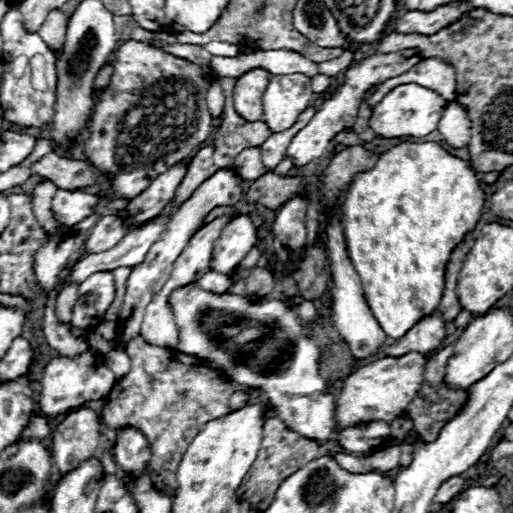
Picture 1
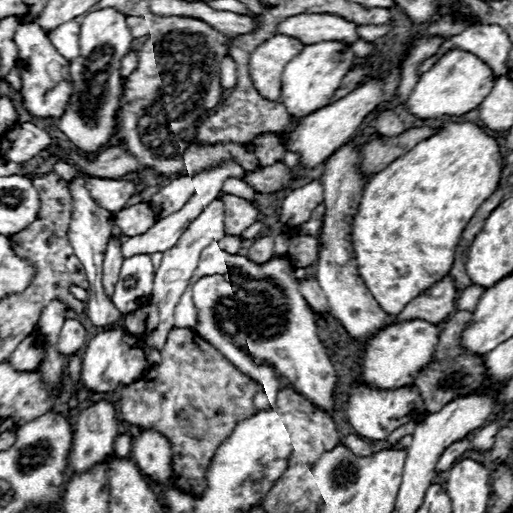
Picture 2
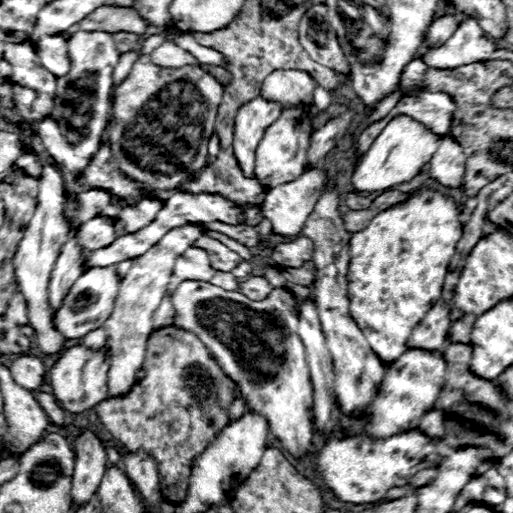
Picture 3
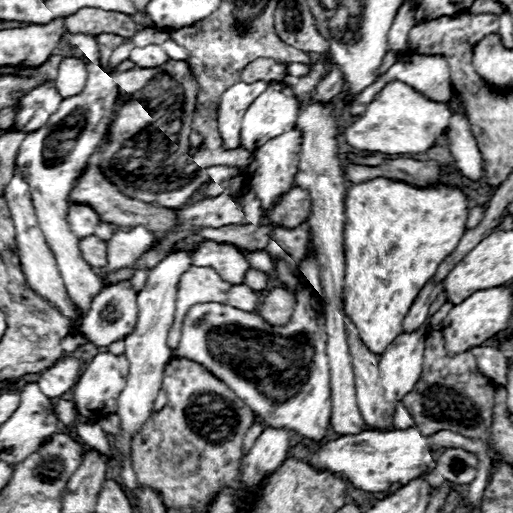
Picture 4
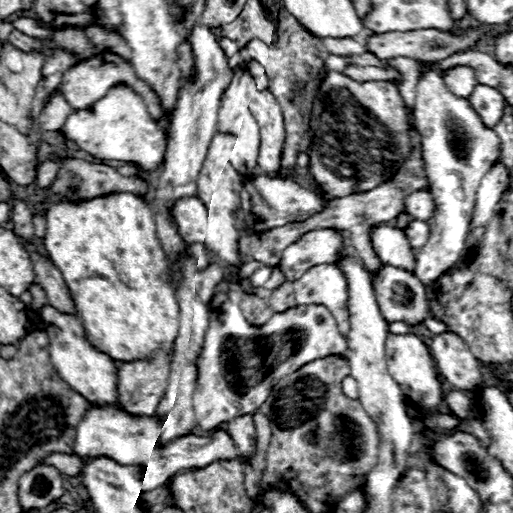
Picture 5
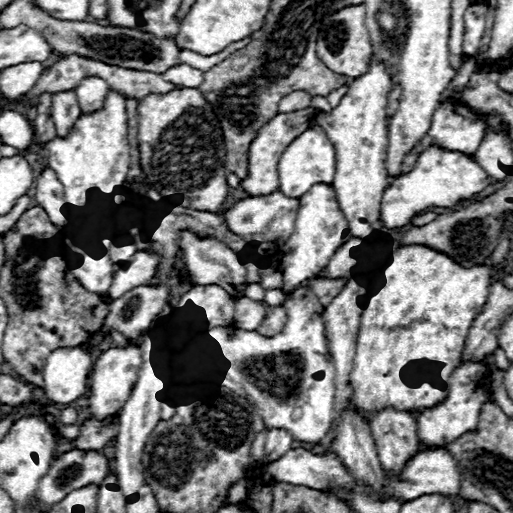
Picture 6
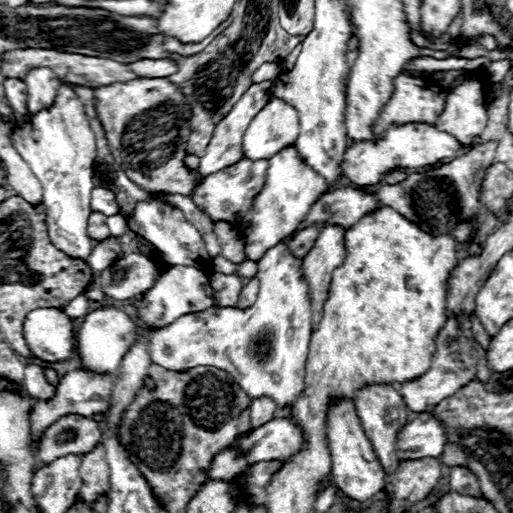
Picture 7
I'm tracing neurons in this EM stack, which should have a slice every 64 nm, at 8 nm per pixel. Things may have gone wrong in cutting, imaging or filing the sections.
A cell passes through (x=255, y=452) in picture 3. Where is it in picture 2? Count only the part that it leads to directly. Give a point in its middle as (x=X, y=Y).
(x=246, y=467)

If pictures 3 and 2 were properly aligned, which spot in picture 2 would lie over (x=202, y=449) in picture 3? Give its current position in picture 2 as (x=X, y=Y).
(x=228, y=443)

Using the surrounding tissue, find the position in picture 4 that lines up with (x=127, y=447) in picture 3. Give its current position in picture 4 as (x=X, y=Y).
(x=132, y=467)

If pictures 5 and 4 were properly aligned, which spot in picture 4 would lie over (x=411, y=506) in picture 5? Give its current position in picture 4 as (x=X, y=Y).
(x=110, y=511)

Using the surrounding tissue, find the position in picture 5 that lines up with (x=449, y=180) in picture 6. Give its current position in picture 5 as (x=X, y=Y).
(x=101, y=131)

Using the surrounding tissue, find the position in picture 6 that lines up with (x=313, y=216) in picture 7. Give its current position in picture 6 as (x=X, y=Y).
(x=341, y=261)

